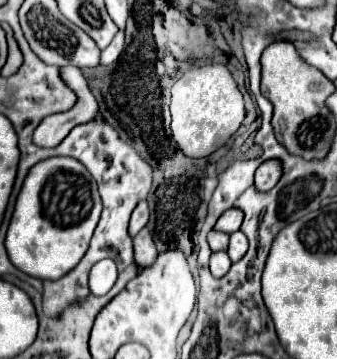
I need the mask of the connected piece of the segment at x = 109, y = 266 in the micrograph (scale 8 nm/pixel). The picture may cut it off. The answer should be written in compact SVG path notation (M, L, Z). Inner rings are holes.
M101 259L99 263L93 265L91 275L89 275L89 289L93 295L105 295L117 281L117 265L113 259Z

